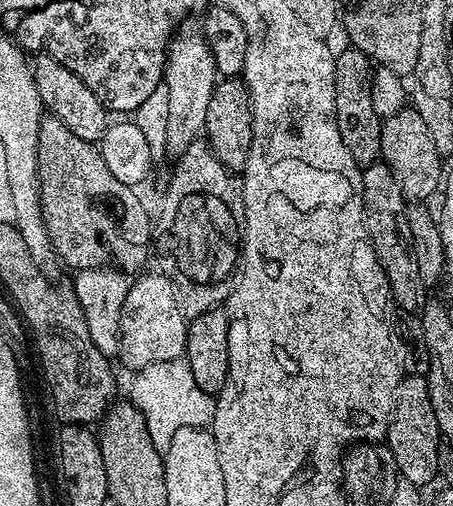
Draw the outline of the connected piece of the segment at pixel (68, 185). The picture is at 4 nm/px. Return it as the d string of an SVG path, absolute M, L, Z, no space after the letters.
M52 115L42 116L39 127L37 183L41 192L43 223L58 262L70 265L73 271L100 269L108 262L105 260L113 256L112 264L126 275L146 268L149 253L151 257L151 213L149 217L140 195L133 190L136 188L128 181L120 181L94 142L79 139L75 131L67 131L64 123Z

